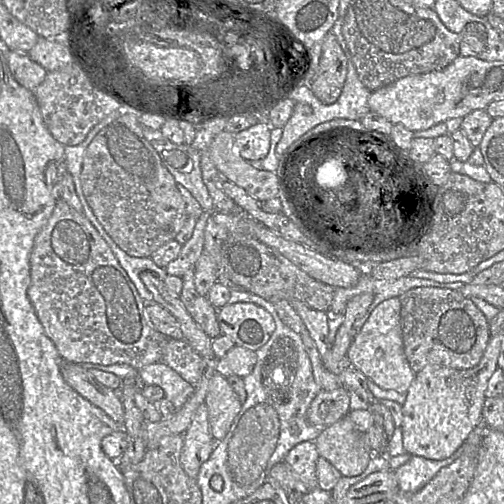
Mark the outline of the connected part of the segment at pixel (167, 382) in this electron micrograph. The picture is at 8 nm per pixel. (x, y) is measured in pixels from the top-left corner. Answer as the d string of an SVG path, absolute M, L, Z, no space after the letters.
M162 361L145 365L139 369L142 385L156 385L163 389L164 398L172 401L179 410L193 393L194 386L186 382L175 370Z

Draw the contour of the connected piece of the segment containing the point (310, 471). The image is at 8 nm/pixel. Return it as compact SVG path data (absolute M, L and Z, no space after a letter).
M303 441L295 445L284 458L304 486L305 493L318 486L316 462L319 456L314 441Z

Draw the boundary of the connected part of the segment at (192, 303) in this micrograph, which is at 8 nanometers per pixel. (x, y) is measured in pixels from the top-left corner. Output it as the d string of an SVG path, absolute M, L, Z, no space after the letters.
M195 266L188 270L182 278L182 290L179 296L184 308L197 325L211 338L221 334L217 321L216 309L206 296L201 296L194 284Z

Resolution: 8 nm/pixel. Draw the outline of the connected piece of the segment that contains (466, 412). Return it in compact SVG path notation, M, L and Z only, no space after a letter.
M500 331L491 337L481 361L473 368L429 365L416 373L402 404L400 429L405 452L430 460L449 458L467 441L476 427L481 426L485 392L489 379L498 369L502 336Z

